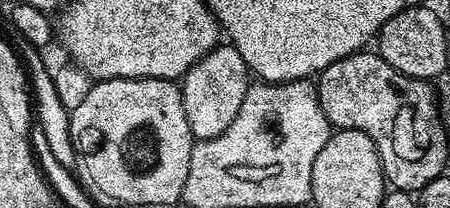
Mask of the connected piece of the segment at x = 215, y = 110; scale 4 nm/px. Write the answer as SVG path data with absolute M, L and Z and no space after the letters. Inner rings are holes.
M228 43L218 44L217 48L203 55L203 59L185 72L179 81L183 111L197 141L215 139L217 135L223 135L227 127L231 127L235 115L239 115L239 107L243 107L250 84L251 74L247 63L243 63L243 55L239 55L239 51Z

